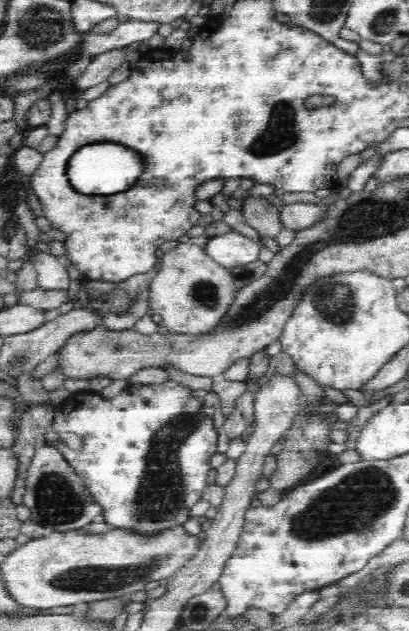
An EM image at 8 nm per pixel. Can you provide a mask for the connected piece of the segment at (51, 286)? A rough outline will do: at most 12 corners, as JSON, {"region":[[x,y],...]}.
{"region":[[51,254],[30,258],[37,269],[38,286],[68,290],[65,262]]}

